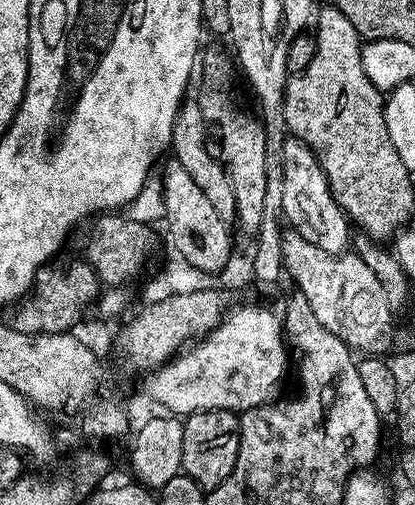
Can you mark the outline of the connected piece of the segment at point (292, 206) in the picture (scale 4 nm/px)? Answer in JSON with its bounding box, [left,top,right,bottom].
[282,137,349,255]

